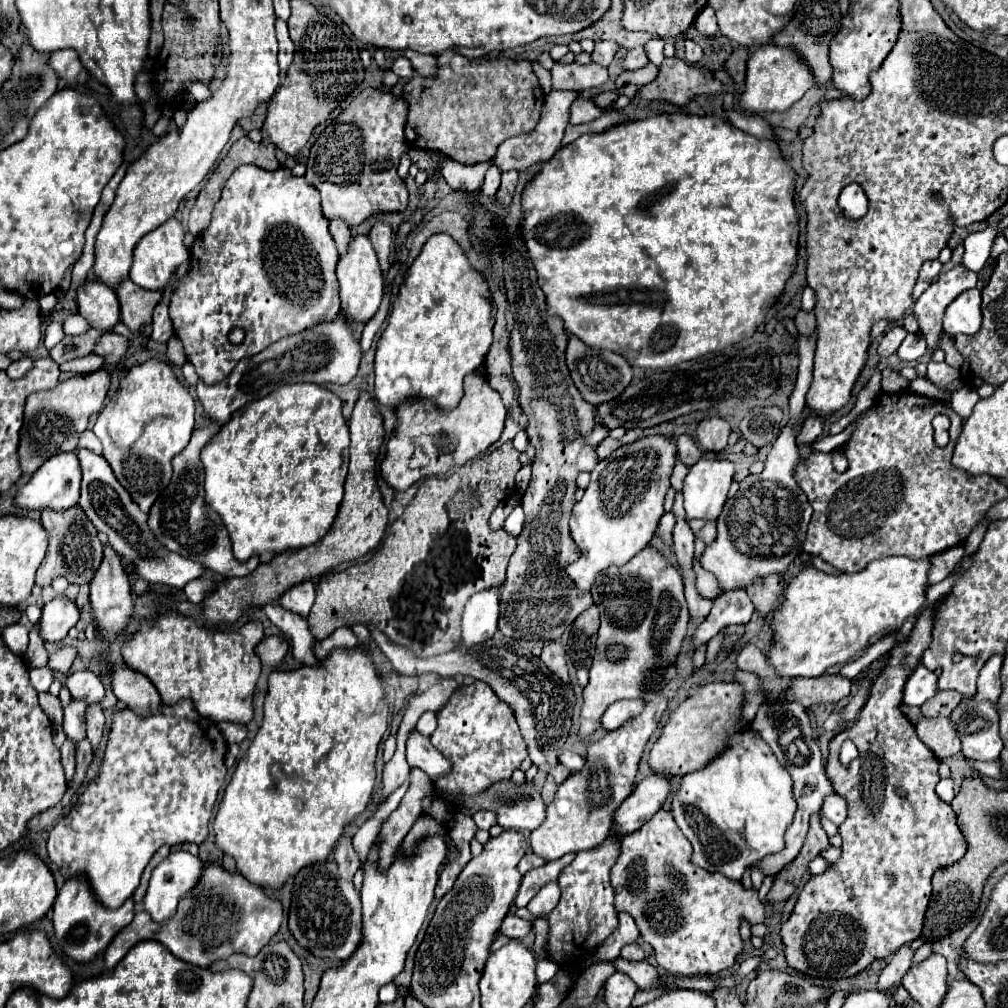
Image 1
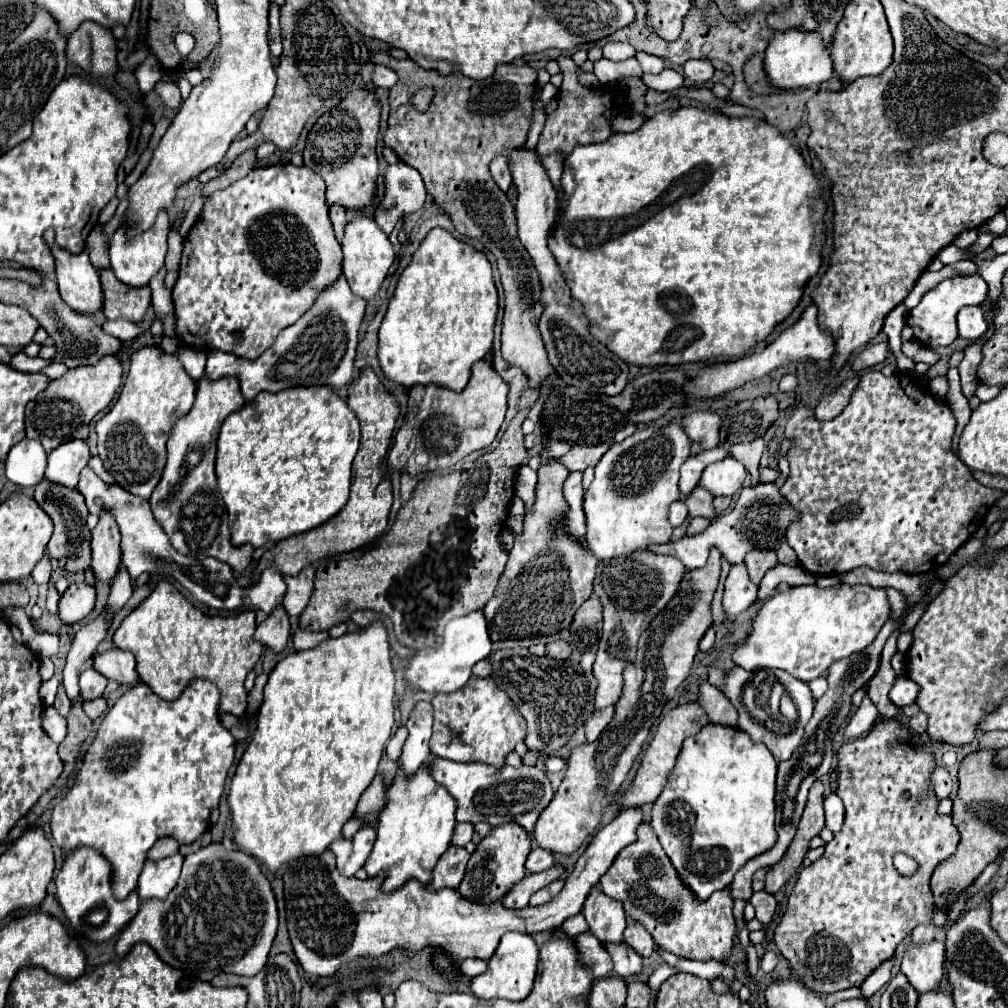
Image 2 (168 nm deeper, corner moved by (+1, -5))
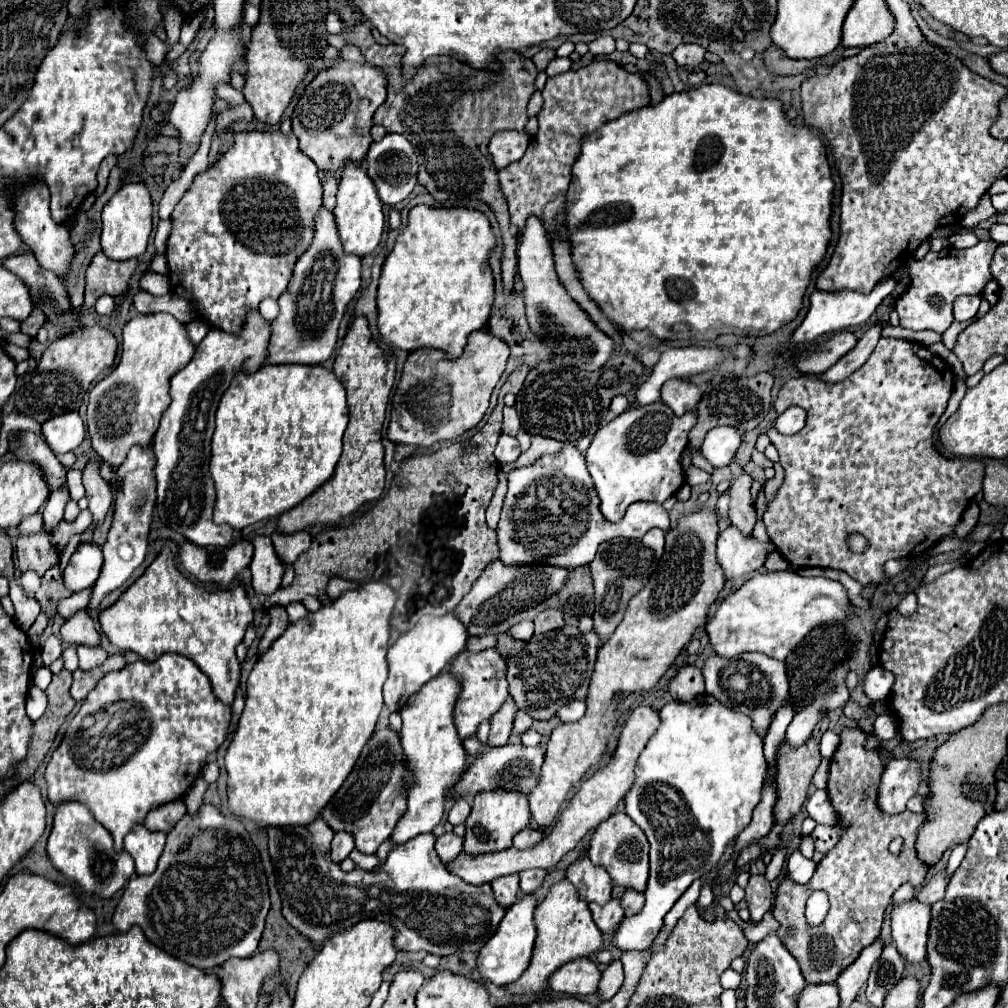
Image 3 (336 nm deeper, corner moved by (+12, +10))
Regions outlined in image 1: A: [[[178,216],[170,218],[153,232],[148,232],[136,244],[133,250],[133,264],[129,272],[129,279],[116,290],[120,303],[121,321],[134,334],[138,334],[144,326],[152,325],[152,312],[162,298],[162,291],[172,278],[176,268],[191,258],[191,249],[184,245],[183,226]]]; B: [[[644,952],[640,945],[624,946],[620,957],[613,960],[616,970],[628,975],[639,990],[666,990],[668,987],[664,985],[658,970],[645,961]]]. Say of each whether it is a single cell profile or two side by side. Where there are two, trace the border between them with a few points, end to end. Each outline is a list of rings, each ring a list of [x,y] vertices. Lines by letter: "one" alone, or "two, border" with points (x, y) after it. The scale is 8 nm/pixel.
A: two, border (128, 279), (145, 289), (159, 289), (161, 291)
B: two, border (619, 957), (629, 961), (644, 961)

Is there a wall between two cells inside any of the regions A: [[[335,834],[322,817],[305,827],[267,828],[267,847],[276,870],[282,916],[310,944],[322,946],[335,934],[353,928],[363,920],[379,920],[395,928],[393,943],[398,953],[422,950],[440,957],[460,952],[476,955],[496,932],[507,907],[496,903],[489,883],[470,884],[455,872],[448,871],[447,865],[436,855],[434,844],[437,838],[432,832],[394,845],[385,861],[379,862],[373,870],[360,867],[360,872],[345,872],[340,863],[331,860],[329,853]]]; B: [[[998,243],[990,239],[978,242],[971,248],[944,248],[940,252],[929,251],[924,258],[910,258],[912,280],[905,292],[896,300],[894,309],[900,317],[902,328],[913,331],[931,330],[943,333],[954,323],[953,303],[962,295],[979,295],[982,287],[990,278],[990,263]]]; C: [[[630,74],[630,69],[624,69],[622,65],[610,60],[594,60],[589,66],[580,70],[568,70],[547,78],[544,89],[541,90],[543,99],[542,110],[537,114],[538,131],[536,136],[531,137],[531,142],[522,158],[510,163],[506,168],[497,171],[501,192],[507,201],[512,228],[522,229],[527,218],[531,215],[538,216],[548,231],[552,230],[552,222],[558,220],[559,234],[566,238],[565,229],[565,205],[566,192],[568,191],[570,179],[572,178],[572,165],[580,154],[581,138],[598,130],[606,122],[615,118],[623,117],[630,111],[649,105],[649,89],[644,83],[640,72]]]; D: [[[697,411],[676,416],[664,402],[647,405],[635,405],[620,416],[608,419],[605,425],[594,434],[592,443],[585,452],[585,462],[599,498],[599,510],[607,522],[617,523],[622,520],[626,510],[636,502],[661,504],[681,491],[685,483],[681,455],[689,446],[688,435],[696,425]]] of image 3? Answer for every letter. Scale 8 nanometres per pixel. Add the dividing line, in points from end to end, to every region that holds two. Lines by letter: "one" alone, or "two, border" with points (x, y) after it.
A: one
B: one
C: one
D: one

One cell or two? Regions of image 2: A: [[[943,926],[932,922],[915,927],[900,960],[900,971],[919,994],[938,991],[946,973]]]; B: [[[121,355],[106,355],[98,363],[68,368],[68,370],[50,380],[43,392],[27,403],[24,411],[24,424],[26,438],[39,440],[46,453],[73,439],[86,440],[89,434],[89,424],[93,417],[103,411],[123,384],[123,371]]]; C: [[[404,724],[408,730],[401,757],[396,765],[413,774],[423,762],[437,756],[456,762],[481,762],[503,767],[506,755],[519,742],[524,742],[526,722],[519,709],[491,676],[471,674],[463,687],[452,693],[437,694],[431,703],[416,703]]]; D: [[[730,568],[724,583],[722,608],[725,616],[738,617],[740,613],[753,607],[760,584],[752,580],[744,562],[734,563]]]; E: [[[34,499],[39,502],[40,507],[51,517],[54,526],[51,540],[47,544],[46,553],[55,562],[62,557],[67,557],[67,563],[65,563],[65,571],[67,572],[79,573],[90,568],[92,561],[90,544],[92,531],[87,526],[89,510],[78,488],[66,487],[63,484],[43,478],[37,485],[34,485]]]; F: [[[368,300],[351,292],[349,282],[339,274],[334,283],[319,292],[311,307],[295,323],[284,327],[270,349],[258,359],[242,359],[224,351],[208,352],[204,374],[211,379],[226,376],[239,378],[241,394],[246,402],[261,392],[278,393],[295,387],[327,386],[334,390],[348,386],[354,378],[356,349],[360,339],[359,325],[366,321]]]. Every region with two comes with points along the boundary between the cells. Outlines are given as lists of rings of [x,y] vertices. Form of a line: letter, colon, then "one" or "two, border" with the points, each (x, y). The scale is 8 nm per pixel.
A: two, border (942, 939), (932, 938), (924, 942), (910, 942)
B: one
C: two, border (430, 703), (433, 721), (428, 746), (432, 755)
D: one
E: one
F: one

